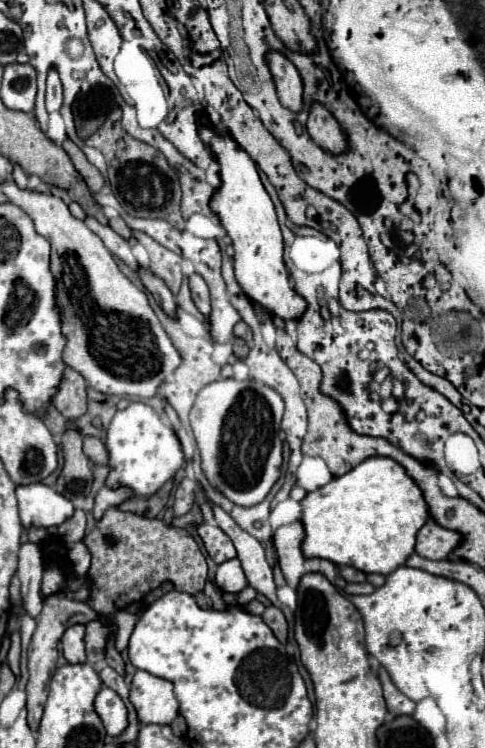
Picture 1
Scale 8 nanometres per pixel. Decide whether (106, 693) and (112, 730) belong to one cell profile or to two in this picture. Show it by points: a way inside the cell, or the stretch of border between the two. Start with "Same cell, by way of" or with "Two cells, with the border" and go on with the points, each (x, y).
Same cell, by way of (101, 706)

